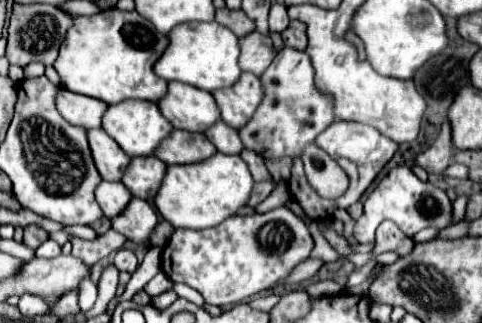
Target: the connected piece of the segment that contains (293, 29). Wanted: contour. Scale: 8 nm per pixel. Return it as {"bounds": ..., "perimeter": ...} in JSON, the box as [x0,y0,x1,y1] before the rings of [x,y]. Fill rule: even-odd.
{"bounds":[283,20,307,50],"perimeter":[[[291,20],[287,26],[287,32],[283,32],[283,44],[291,46],[295,50],[305,50],[307,46],[307,34],[305,34],[305,24]]]}

